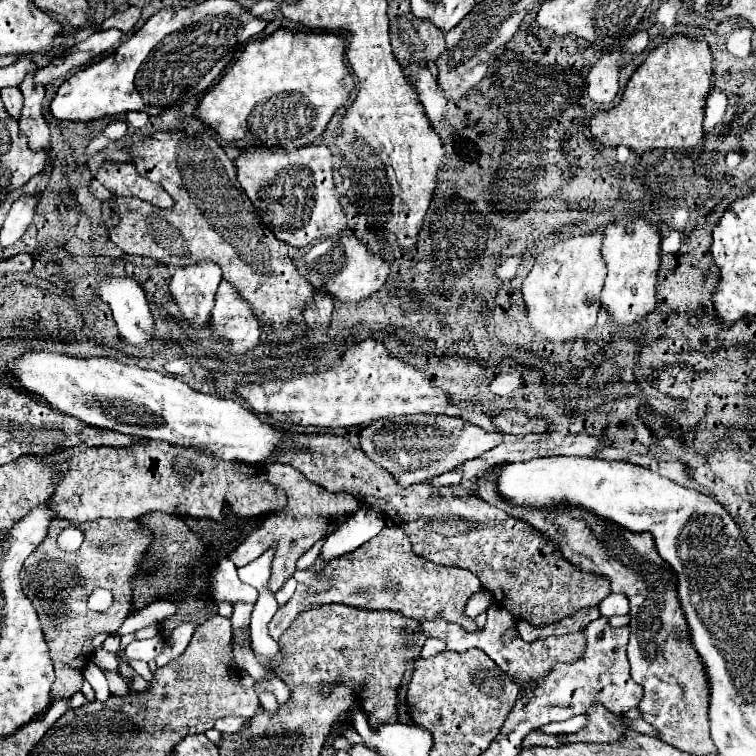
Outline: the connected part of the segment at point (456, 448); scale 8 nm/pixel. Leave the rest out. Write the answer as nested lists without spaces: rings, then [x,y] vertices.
[[[412,414],[394,420],[378,420],[360,432],[362,450],[368,458],[390,470],[402,486],[426,482],[454,470],[458,464],[478,458],[502,442],[500,432],[488,432],[462,418],[446,414]]]

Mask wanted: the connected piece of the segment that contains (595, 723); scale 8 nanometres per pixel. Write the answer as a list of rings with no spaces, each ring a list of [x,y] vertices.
[[[594,704],[588,708],[588,722],[576,734],[560,734],[560,744],[568,742],[618,742],[626,734],[626,724],[622,722],[622,714],[612,714],[602,704]]]

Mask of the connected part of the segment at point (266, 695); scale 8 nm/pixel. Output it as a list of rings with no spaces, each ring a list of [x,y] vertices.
[[[266,688],[266,690],[258,690],[258,702],[262,704],[262,708],[264,708],[266,712],[270,712],[270,716],[276,714],[276,710],[278,710],[278,702],[276,702],[276,696],[274,696],[274,692],[272,692],[270,688]]]

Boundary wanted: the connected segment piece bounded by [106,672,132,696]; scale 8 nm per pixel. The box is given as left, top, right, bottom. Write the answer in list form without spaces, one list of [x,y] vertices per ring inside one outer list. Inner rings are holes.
[[[108,672],[106,678],[108,678],[108,684],[110,684],[110,692],[112,692],[112,694],[116,694],[116,696],[122,696],[122,694],[124,694],[124,696],[126,696],[128,692],[132,692],[130,686],[128,686],[128,684],[118,676],[118,674]]]

